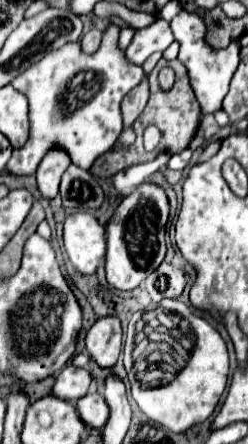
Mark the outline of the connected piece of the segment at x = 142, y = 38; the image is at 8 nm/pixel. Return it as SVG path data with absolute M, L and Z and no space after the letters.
M157 17L151 25L137 29L131 45L125 49L125 55L131 63L141 65L151 53L165 51L171 43L173 43L173 35L171 35L169 23Z

